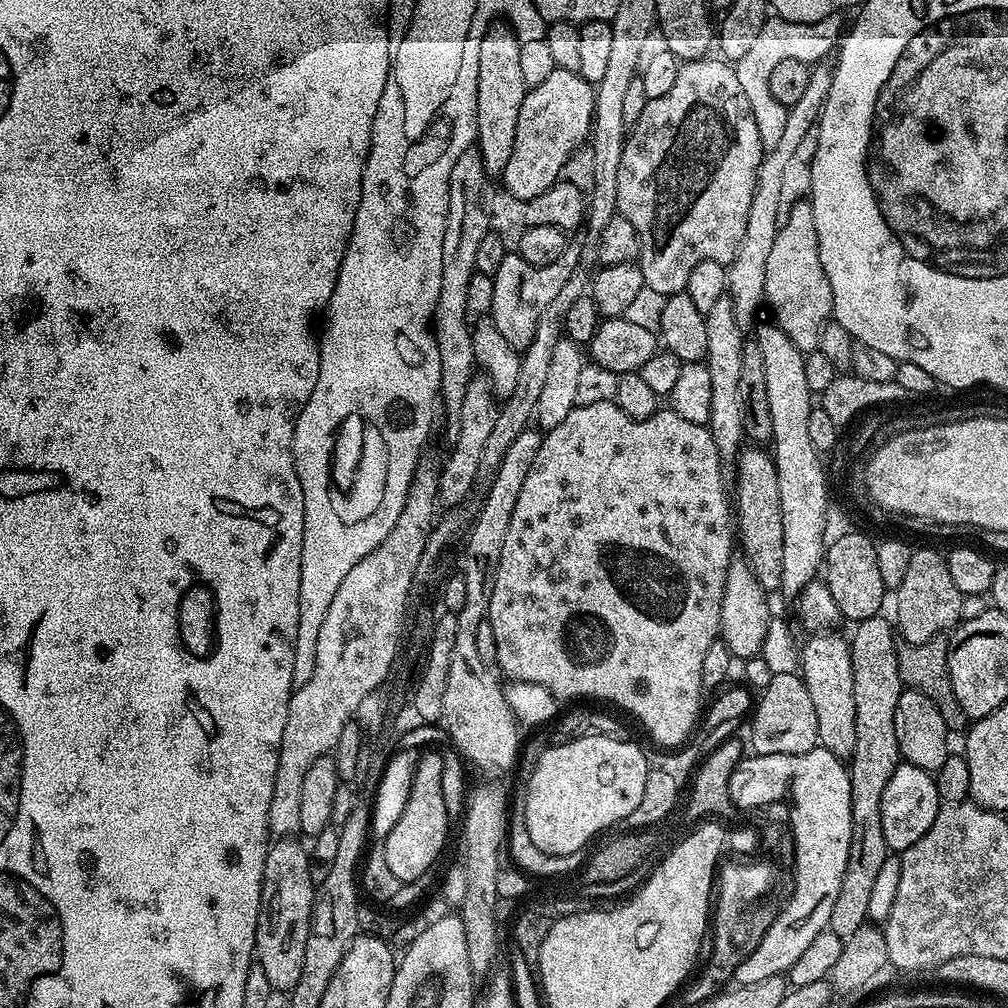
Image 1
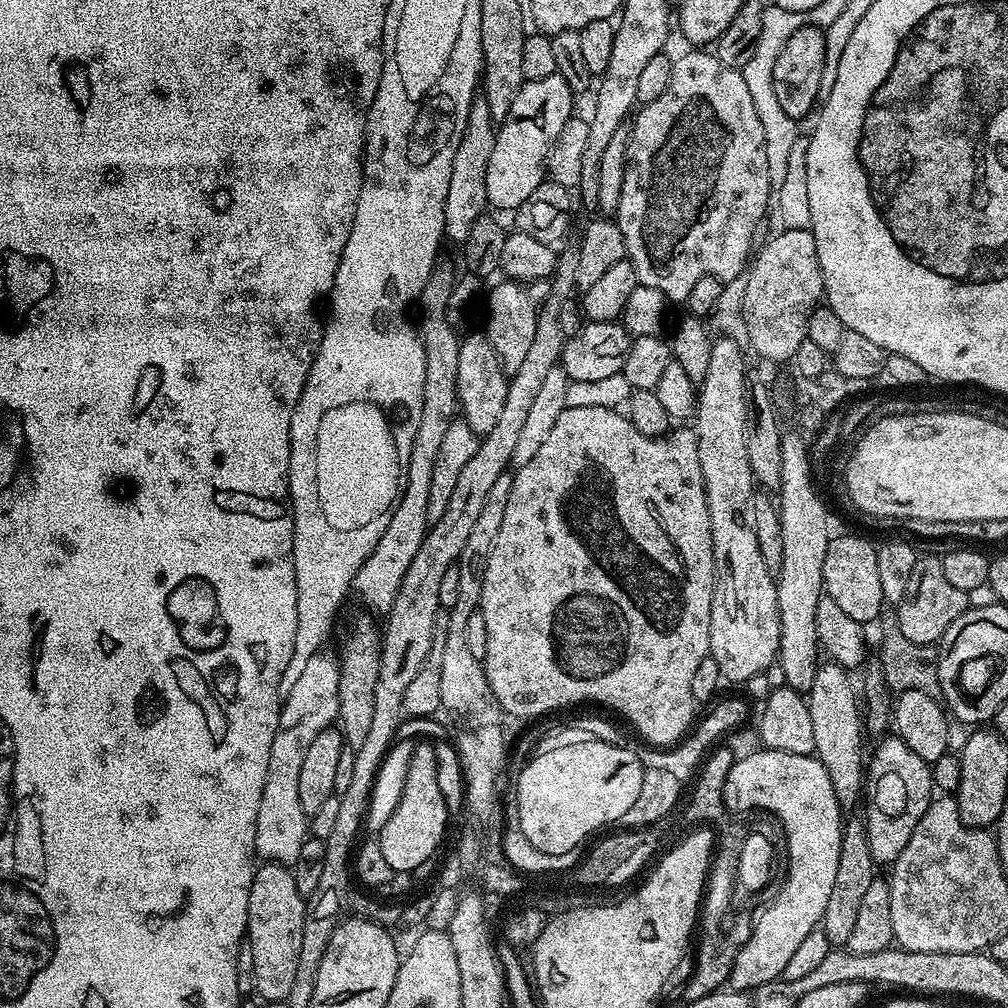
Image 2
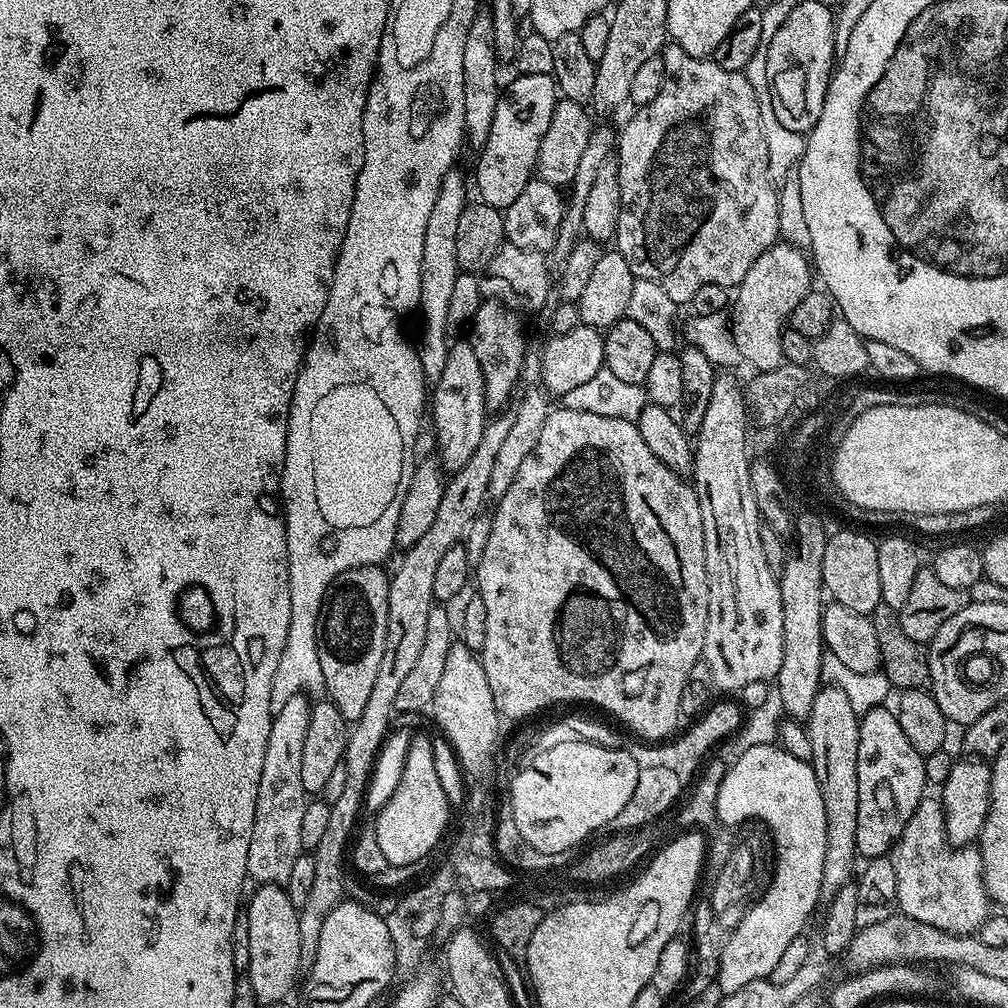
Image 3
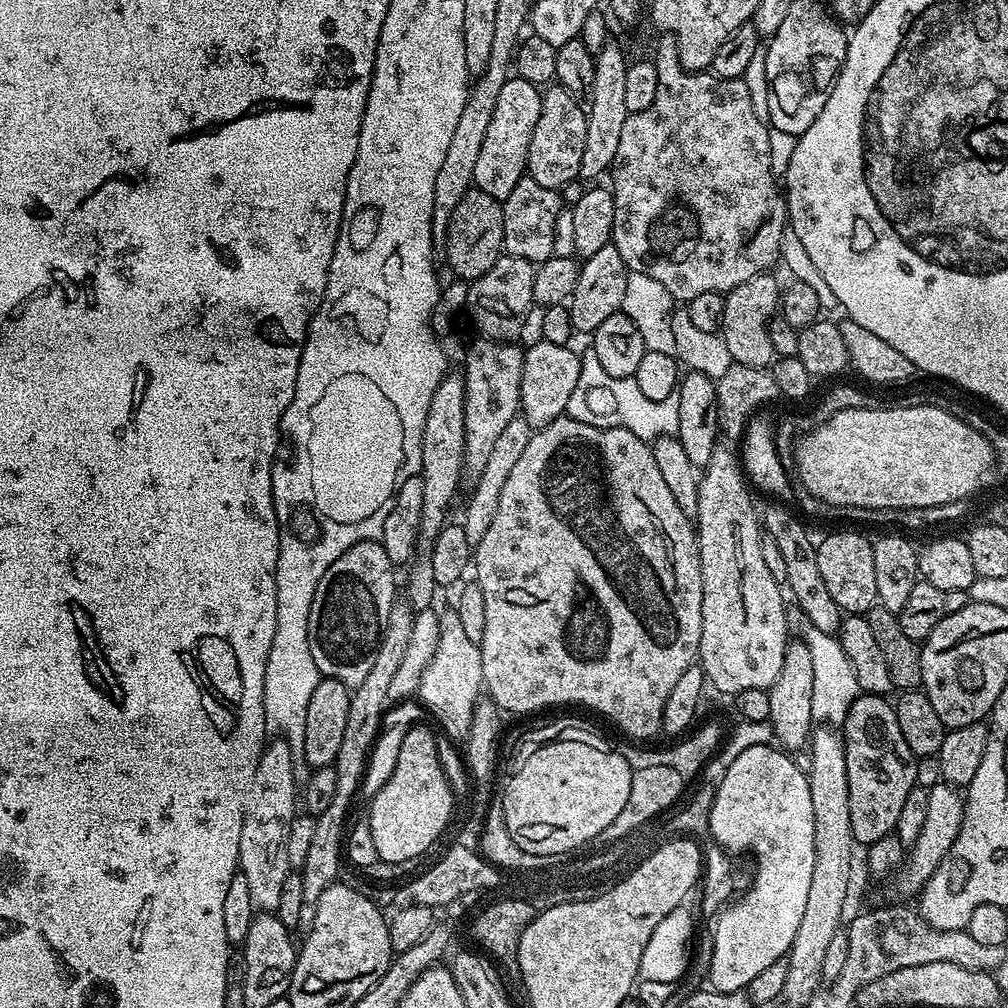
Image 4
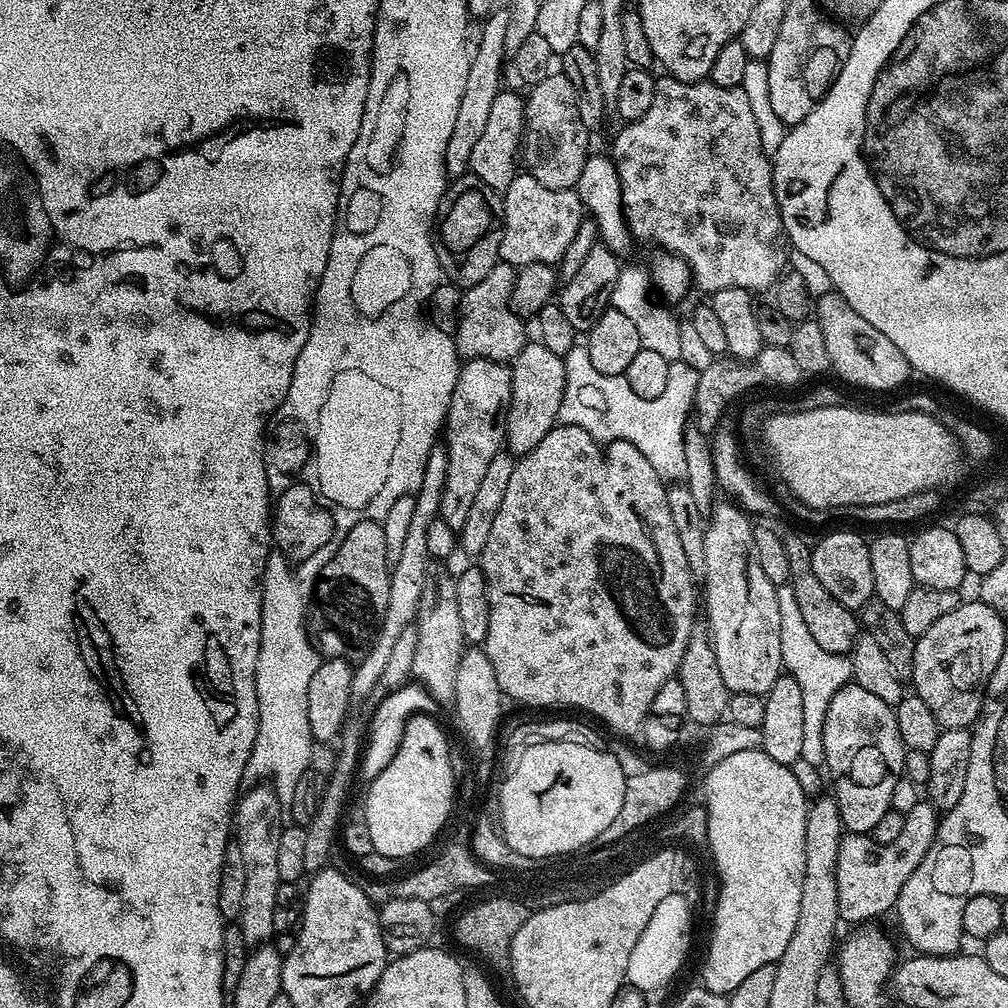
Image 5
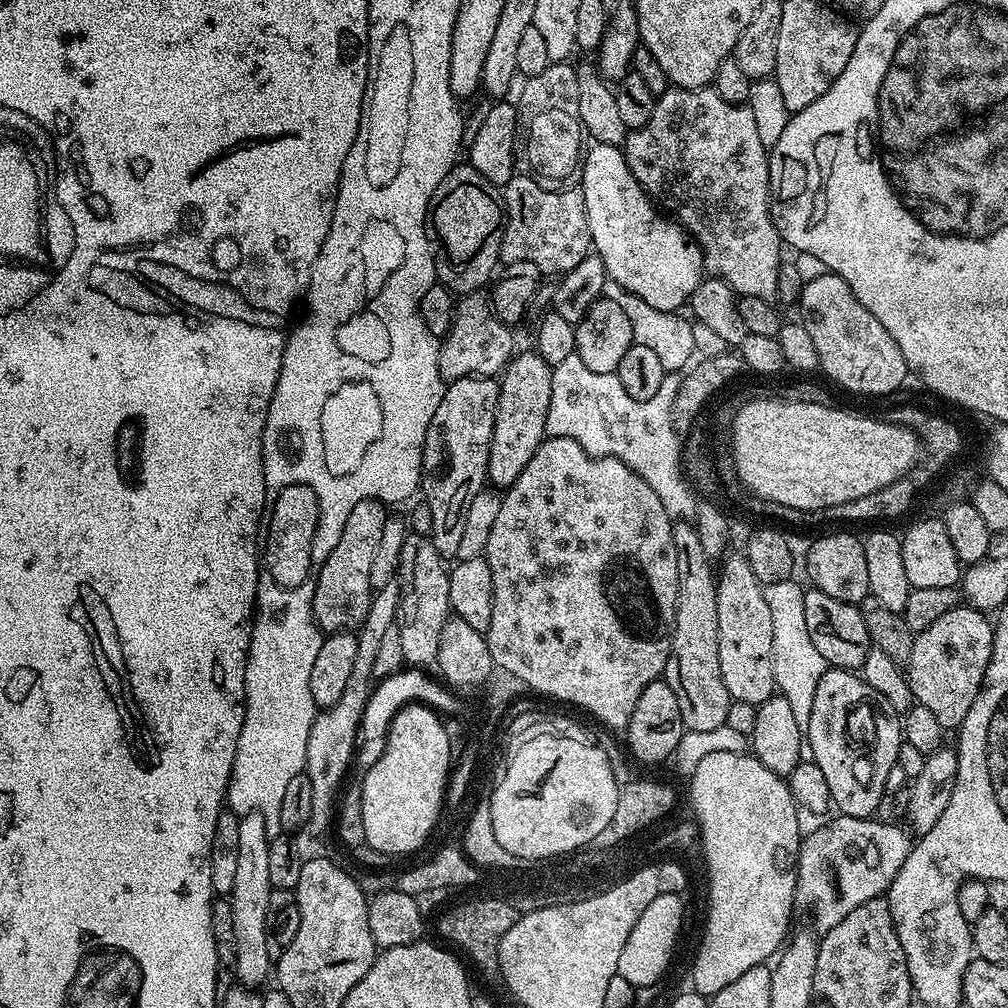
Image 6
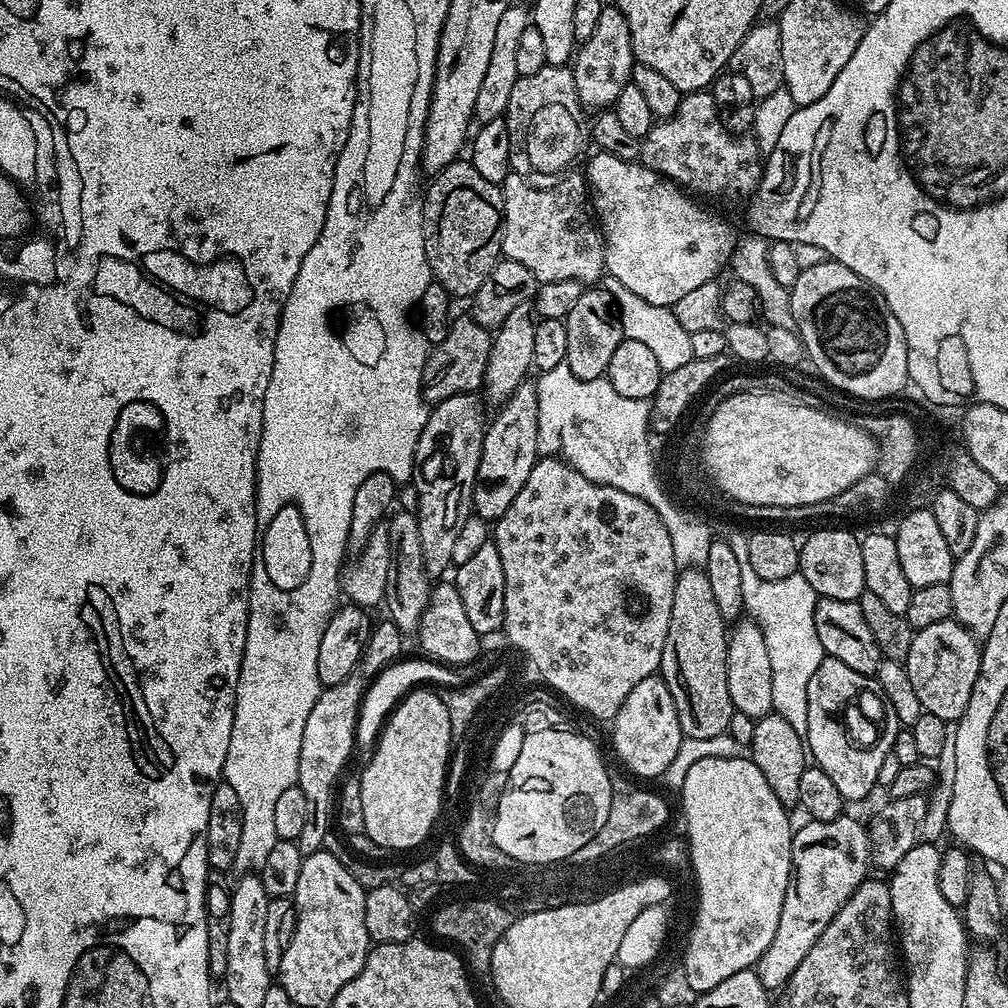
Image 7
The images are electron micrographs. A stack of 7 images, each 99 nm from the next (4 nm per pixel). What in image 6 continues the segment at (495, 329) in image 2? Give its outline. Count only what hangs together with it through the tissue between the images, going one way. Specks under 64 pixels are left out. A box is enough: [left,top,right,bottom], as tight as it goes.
[419,376,499,557]

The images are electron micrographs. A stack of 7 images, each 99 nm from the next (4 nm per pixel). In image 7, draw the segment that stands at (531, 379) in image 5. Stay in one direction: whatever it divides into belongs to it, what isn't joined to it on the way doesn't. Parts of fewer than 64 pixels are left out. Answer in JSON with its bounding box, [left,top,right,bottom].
[472,382,540,522]

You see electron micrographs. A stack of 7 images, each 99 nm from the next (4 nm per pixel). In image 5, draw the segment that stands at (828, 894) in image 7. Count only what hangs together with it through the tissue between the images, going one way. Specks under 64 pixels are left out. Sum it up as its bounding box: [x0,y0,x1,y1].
[836,798,941,926]

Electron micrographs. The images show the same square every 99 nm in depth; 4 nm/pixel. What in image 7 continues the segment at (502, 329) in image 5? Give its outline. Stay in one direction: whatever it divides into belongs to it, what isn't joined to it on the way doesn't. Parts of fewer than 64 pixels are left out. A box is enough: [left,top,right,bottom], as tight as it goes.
[420,314,491,406]

